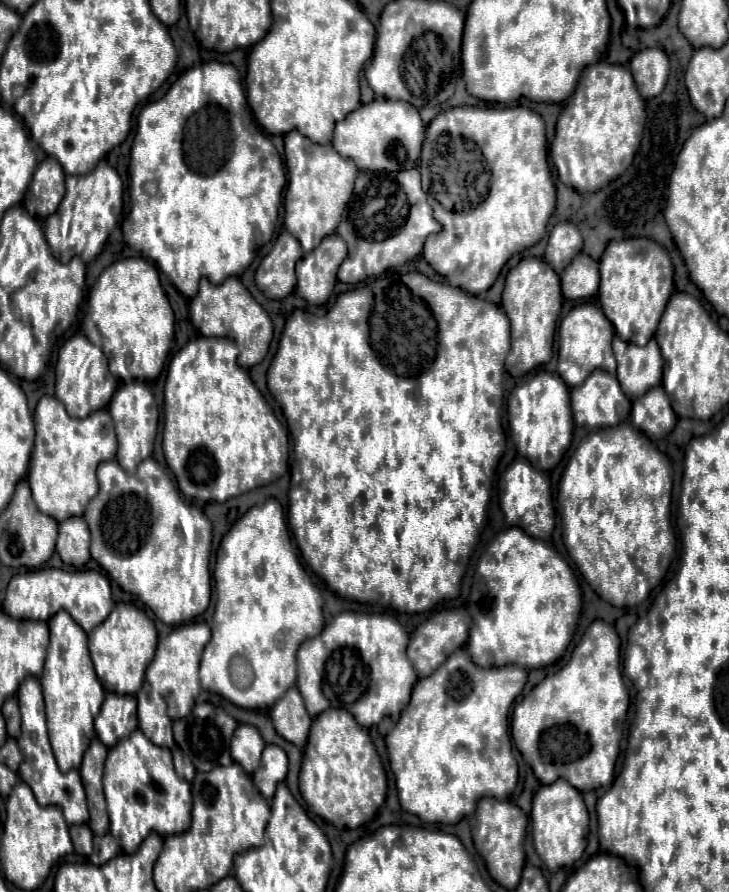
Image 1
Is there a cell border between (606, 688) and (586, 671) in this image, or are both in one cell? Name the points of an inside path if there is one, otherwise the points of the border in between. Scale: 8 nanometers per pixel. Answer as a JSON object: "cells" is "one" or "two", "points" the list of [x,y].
{"cells":"one","points":[[596,683]]}

